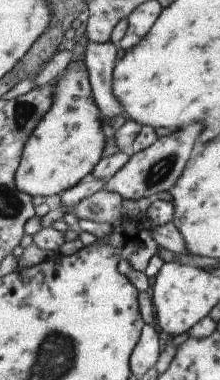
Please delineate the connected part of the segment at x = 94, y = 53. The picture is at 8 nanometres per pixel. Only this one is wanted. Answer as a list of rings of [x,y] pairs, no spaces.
[[[88,40],[87,42],[84,62],[95,103],[103,118],[101,125],[106,139],[103,157],[108,157],[119,152],[114,141],[116,130],[110,126],[110,119],[116,115],[124,114],[122,105],[118,103],[118,99],[115,99],[114,93],[112,93],[113,70],[119,61],[119,47],[110,41],[108,43],[92,43]]]

